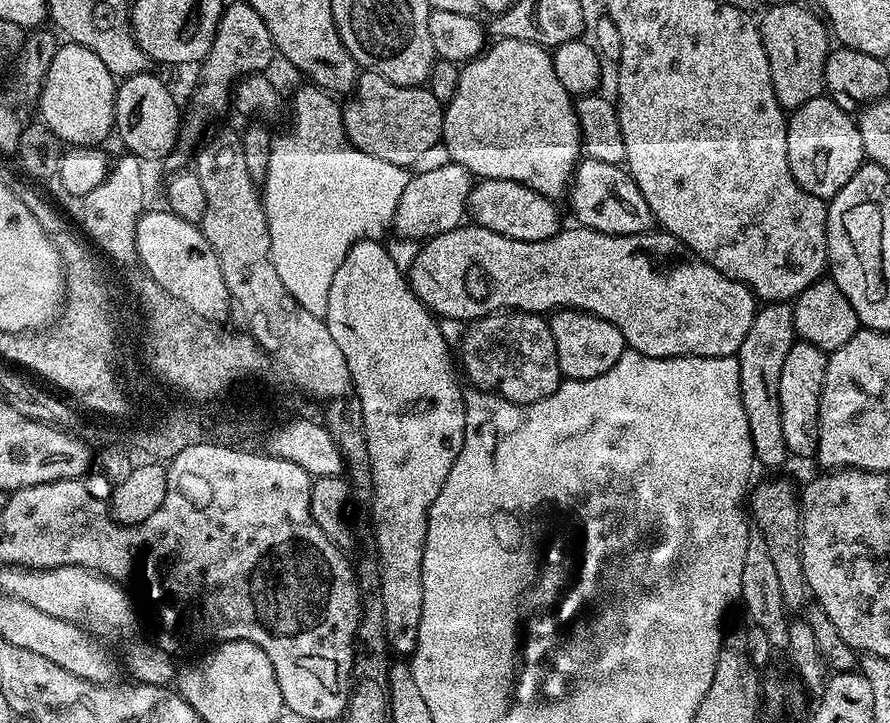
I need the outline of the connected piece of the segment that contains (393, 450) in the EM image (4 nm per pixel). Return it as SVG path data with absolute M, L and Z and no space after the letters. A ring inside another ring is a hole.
M359 240L348 254L345 261L338 266L334 280L330 282L329 298L327 299L326 310L322 317L328 325L330 335L334 337L334 342L338 342L338 347L342 349L342 354L346 358L346 366L350 366L352 375L352 386L355 399L360 399L358 411L360 420L364 424L366 434L366 446L370 454L370 466L372 467L372 532L376 535L375 555L380 562L380 593L382 594L382 618L384 619L384 629L388 639L388 647L393 653L401 652L401 657L411 657L418 642L418 622L422 622L422 550L426 546L426 526L428 525L428 511L442 491L442 486L446 486L446 474L450 474L450 466L454 466L454 458L458 458L458 450L462 450L462 442L466 438L466 410L464 409L465 389L460 388L461 377L458 375L458 368L452 365L454 362L454 352L450 347L448 339L442 334L440 320L433 313L429 312L420 299L414 294L412 285L408 283L408 277L397 266L392 257L391 251L382 246L383 243L377 240Z

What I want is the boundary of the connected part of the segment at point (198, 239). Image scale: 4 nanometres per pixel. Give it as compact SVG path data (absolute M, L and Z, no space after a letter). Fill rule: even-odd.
M167 210L145 211L137 222L136 255L139 265L159 286L182 299L186 306L202 316L222 318L230 312L230 297L222 266L197 225L178 218Z

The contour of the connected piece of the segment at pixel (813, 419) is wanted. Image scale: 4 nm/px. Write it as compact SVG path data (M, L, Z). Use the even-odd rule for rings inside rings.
M797 342L792 345L790 354L786 354L786 362L782 362L782 379L778 382L778 402L782 406L782 438L786 438L786 446L793 457L815 457L820 429L820 395L826 378L828 358L829 353L823 352L818 346Z

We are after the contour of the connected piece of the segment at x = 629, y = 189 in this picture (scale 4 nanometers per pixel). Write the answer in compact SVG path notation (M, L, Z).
M587 158L581 159L571 176L570 197L572 196L572 212L576 215L575 223L585 228L593 228L595 232L611 236L629 236L649 231L653 227L652 211L646 206L646 198L642 198L642 190L632 181L631 176L619 164L598 162Z

